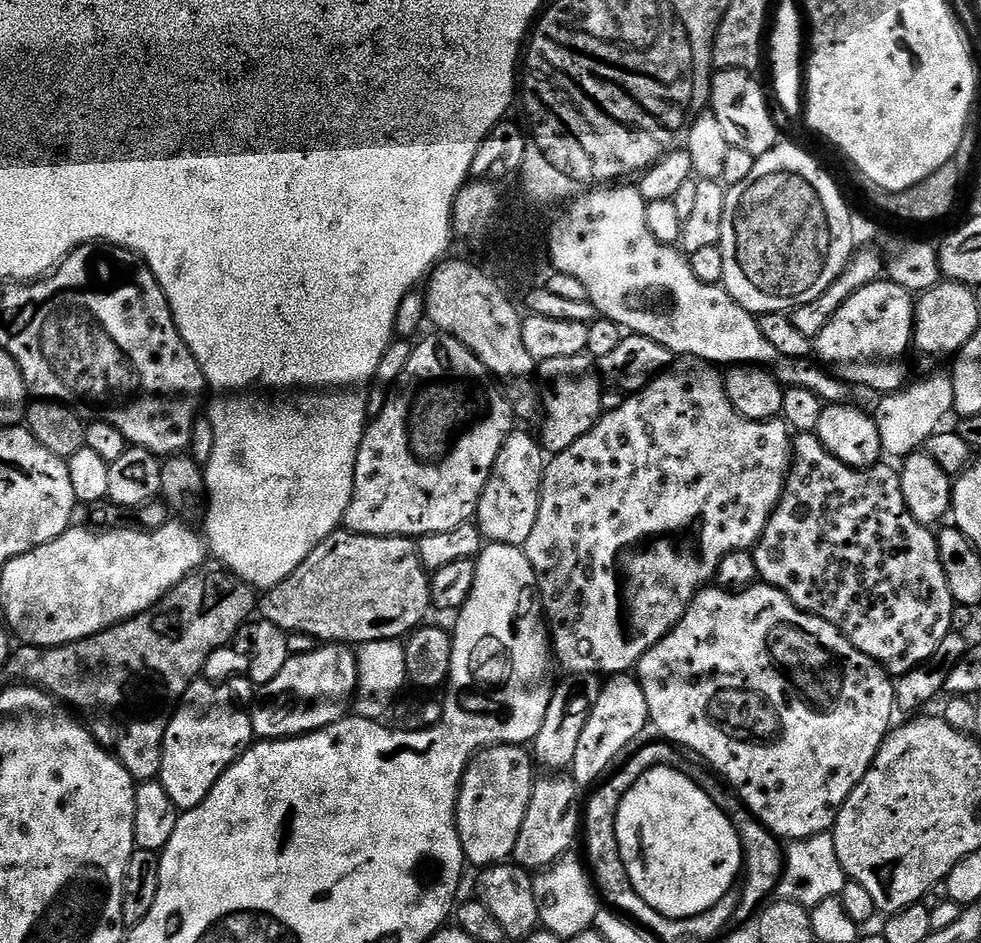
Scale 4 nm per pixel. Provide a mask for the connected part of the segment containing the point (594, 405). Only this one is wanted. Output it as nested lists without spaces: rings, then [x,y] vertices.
[[[588,354],[567,356],[566,358],[550,358],[539,361],[538,376],[548,383],[548,393],[542,396],[542,421],[544,425],[538,431],[543,447],[555,454],[566,450],[566,446],[574,446],[582,434],[593,428],[602,415],[600,408],[600,384],[597,365]]]

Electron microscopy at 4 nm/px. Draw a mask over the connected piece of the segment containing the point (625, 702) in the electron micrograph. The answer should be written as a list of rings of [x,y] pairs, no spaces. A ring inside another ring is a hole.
[[[616,674],[605,679],[598,702],[594,702],[594,710],[586,722],[586,730],[582,730],[582,738],[578,738],[578,750],[574,750],[570,765],[572,779],[580,786],[595,785],[609,771],[607,768],[623,754],[624,747],[649,724],[646,694],[642,694],[642,686],[635,675]]]

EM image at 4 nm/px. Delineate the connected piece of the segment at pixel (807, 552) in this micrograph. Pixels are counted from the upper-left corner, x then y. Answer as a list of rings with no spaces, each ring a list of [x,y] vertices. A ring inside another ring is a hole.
[[[802,432],[792,441],[792,467],[788,470],[788,479],[784,481],[784,496],[780,499],[778,507],[773,510],[764,536],[754,549],[756,575],[763,583],[782,590],[803,612],[809,612],[812,616],[833,624],[859,652],[875,660],[885,672],[897,677],[927,662],[930,654],[934,654],[934,650],[942,646],[942,638],[946,638],[946,634],[954,628],[952,624],[954,601],[950,594],[950,582],[946,582],[946,570],[942,568],[936,538],[937,533],[931,527],[918,523],[914,514],[907,508],[900,472],[896,468],[892,469],[887,462],[876,464],[872,468],[851,468],[846,462],[830,454],[830,450],[826,450],[826,446],[815,432]]]

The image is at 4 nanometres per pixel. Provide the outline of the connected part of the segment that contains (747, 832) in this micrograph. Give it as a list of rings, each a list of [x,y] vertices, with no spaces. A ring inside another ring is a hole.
[[[695,776],[692,781],[702,790],[706,790],[706,794],[710,794],[712,801],[724,811],[726,818],[730,818],[730,822],[734,825],[736,831],[740,833],[740,843],[744,845],[748,881],[745,882],[740,896],[738,895],[735,919],[737,921],[750,919],[749,921],[751,921],[761,911],[765,901],[769,899],[767,896],[770,894],[772,896],[777,891],[777,884],[780,882],[785,869],[785,849],[782,846],[780,849],[781,841],[773,836],[771,830],[765,828],[749,812],[748,807],[744,805],[744,801],[740,799],[739,795],[727,783],[720,788],[708,788],[708,784],[704,784],[704,780],[700,780],[700,776]]]

